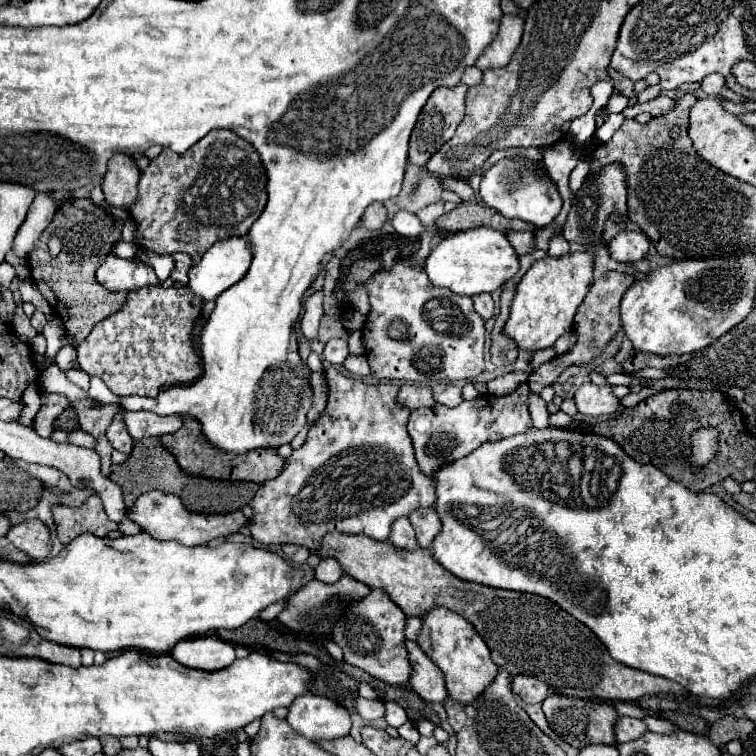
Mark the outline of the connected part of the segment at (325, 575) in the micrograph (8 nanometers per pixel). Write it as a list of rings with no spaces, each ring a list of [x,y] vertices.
[[[330,557],[330,559],[322,559],[318,563],[318,567],[314,569],[314,575],[318,579],[324,579],[326,583],[334,583],[334,581],[338,581],[344,575],[344,569],[338,567],[338,559]]]

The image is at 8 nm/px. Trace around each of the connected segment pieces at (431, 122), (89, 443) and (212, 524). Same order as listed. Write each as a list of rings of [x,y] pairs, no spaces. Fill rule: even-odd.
[[[458,83],[458,87],[440,87],[434,91],[422,109],[422,115],[418,117],[418,123],[414,127],[414,135],[410,137],[410,163],[426,163],[446,141],[452,139],[458,123],[464,119],[464,107],[466,107],[466,91],[468,87],[464,83]]]
[[[80,429],[72,431],[70,437],[68,437],[68,441],[74,443],[74,445],[80,445],[80,447],[90,447],[90,449],[94,449],[94,445],[96,445],[96,437],[92,437],[90,433],[80,431]]]
[[[148,491],[146,495],[142,495],[138,499],[138,503],[134,503],[134,507],[128,511],[128,517],[134,523],[138,523],[144,531],[150,531],[150,535],[154,535],[154,539],[174,539],[182,545],[204,545],[212,539],[234,535],[250,523],[250,519],[246,519],[242,515],[242,511],[234,511],[234,513],[226,513],[226,515],[190,513],[176,495],[170,495],[164,491]]]

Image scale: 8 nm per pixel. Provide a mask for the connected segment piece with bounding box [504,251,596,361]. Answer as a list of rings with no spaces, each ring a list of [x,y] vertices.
[[[576,251],[562,257],[546,255],[522,277],[510,307],[510,319],[504,327],[506,335],[512,337],[520,347],[518,361],[528,361],[534,351],[552,347],[558,337],[572,329],[574,315],[592,285],[594,259],[594,251]]]

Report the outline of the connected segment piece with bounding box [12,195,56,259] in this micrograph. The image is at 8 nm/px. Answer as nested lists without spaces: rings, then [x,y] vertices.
[[[36,195],[34,203],[26,215],[26,221],[22,223],[22,227],[14,239],[14,247],[12,247],[12,251],[20,259],[26,259],[32,253],[36,241],[40,239],[44,229],[50,225],[50,219],[54,217],[54,213],[56,213],[54,199],[50,195]]]

